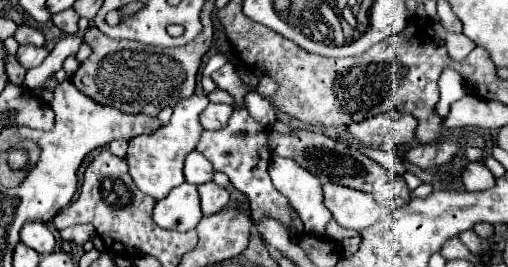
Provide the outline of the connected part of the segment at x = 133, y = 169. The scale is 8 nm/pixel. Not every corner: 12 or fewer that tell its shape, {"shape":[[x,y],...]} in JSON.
{"shape":[[204,95],[173,109],[168,125],[134,137],[126,161],[134,185],[162,199],[184,183],[184,159],[202,127]]}

